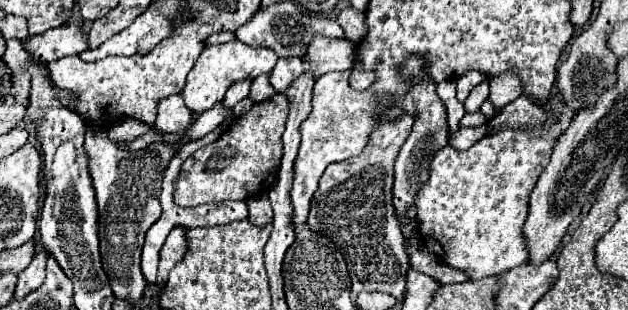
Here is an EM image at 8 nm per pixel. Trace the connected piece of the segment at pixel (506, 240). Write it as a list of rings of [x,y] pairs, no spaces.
[[[560,103],[558,115],[560,117],[556,125],[544,125],[542,129],[536,129],[532,133],[510,131],[510,129],[498,131],[498,133],[490,133],[482,137],[474,147],[466,151],[456,151],[454,147],[446,145],[434,155],[430,163],[432,167],[430,179],[416,195],[416,209],[418,209],[416,219],[420,223],[420,233],[430,253],[440,255],[440,259],[446,265],[466,271],[472,281],[508,271],[528,261],[530,253],[526,251],[526,237],[522,233],[522,227],[528,217],[530,193],[540,173],[546,169],[550,161],[556,137],[562,131],[566,131],[566,127],[570,125],[572,111],[568,111],[566,105]]]

